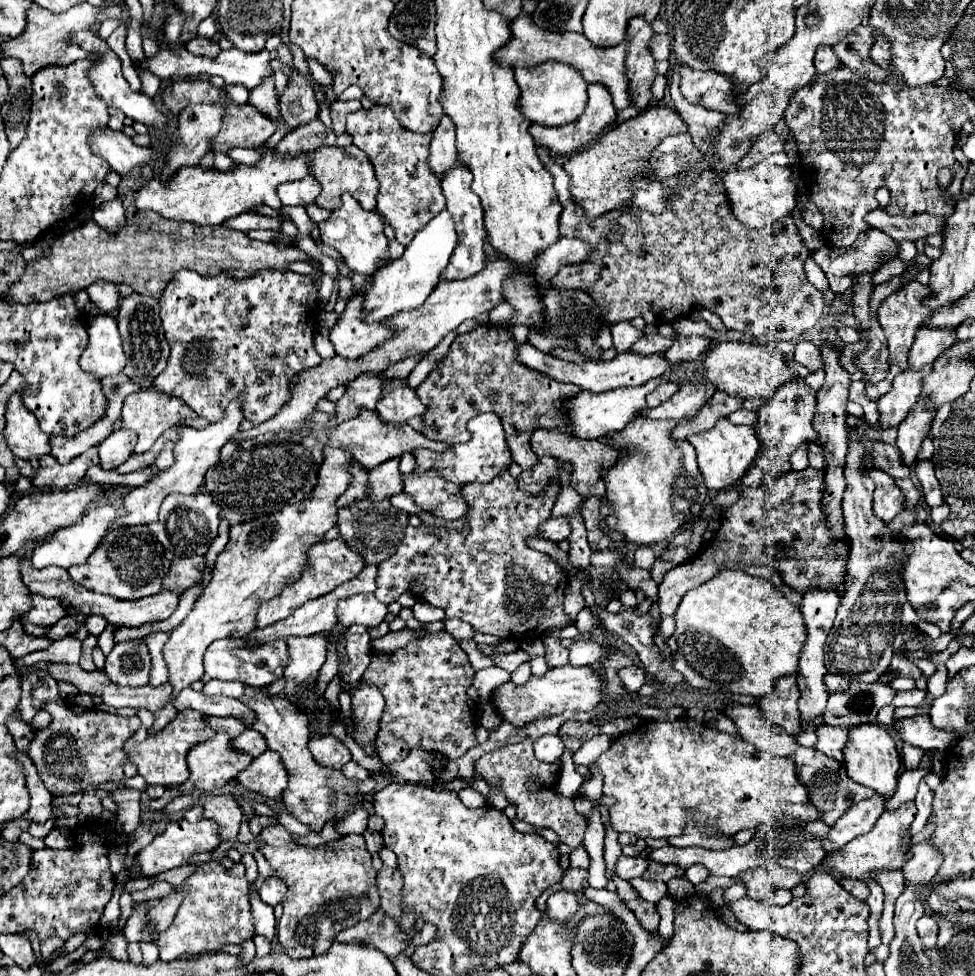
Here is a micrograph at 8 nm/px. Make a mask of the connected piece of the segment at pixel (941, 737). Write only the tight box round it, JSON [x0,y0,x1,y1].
[893,716,955,750]

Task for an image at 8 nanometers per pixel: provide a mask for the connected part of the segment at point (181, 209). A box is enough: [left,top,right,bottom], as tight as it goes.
[133,148,309,228]

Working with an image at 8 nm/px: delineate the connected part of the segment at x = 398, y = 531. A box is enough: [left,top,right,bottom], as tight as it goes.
[337,498,409,564]

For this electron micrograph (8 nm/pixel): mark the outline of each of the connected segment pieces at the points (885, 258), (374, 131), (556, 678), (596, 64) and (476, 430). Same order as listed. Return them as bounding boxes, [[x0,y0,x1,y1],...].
[[813,230,899,294],[347,106,445,246],[491,666,601,726],[495,12,631,110],[413,414,511,484]]

